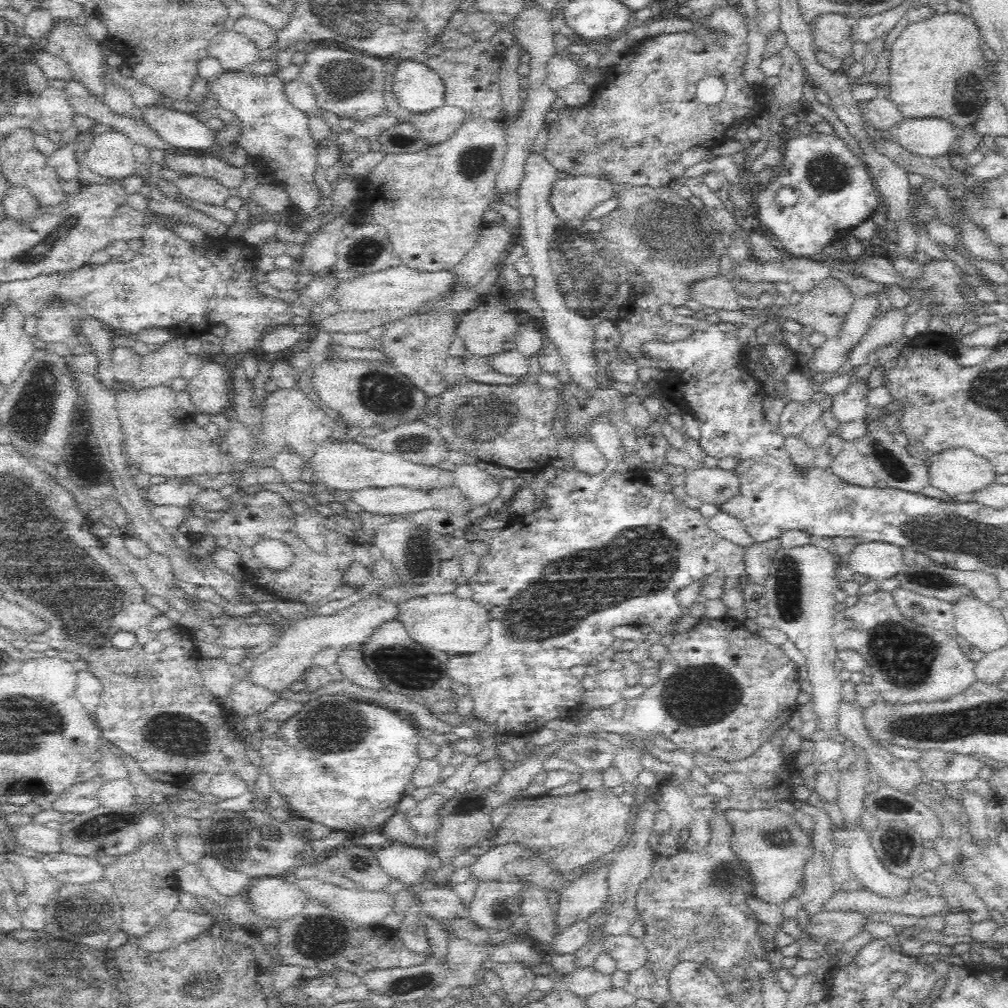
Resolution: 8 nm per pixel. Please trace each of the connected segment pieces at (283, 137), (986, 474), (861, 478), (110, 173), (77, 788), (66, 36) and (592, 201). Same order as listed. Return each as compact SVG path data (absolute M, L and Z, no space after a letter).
M225 71L215 79L208 81L209 92L219 102L222 108L231 110L241 121L242 132L237 138L238 144L242 146L251 158L254 158L263 170L268 173L277 174L275 182L285 184L290 193L292 206L304 213L310 213L315 207L319 206L318 189L315 185L313 175L317 163L318 142L310 137L308 131L308 116L296 110L290 104L283 91L283 83L275 75L250 75L246 71L242 73Z
M968 449L944 450L944 452L928 457L922 464L929 471L929 484L957 500L968 499L975 492L988 488L997 477L992 462Z
M849 443L841 452L832 456L830 467L834 474L844 482L857 483L858 486L879 484L868 468L867 458Z
M111 130L92 134L90 147L85 152L83 166L100 177L129 177L137 173L138 164L133 156L134 144L121 131Z
M96 775L85 782L74 783L53 802L53 808L60 812L75 812L82 814L94 810L99 804L99 790L106 781L101 775Z
M59 20L39 49L60 57L80 83L86 85L92 94L102 96L104 84L101 75L105 51L101 50L100 45L101 42L86 33L82 25Z
M564 172L564 178L556 178L552 183L549 195L549 204L560 221L567 224L577 224L603 202L616 196L616 186L609 179L589 173Z

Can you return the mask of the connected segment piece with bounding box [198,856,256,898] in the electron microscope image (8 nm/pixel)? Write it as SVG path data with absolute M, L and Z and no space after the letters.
M206 856L203 861L198 864L201 872L208 876L210 884L224 896L230 897L246 897L247 890L252 886L256 878L248 876L228 866L224 866L218 859L212 856Z

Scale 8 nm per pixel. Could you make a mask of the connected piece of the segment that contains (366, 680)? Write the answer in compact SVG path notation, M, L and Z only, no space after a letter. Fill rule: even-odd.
M359 646L349 647L341 652L337 663L342 673L341 678L366 689L378 691L385 689L379 674L368 668L368 665L364 663Z

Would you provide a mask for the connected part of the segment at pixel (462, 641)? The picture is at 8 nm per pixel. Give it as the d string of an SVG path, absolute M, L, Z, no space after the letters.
M454 593L426 594L404 600L399 604L399 616L410 638L437 650L444 650L447 656L466 655L478 651L487 642L485 606L473 597L459 598Z

